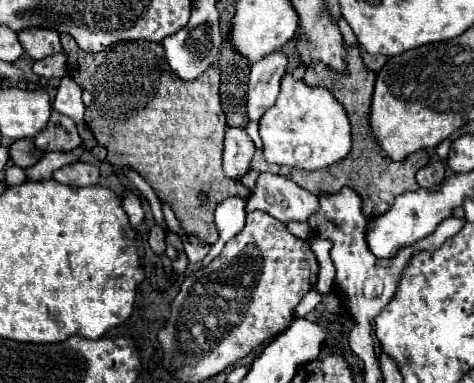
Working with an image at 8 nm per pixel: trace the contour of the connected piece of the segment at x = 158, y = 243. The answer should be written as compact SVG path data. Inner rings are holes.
M154 224L154 226L150 228L150 232L148 232L148 244L150 244L150 248L152 248L156 254L164 254L166 244L164 244L164 230L162 230L162 226Z

